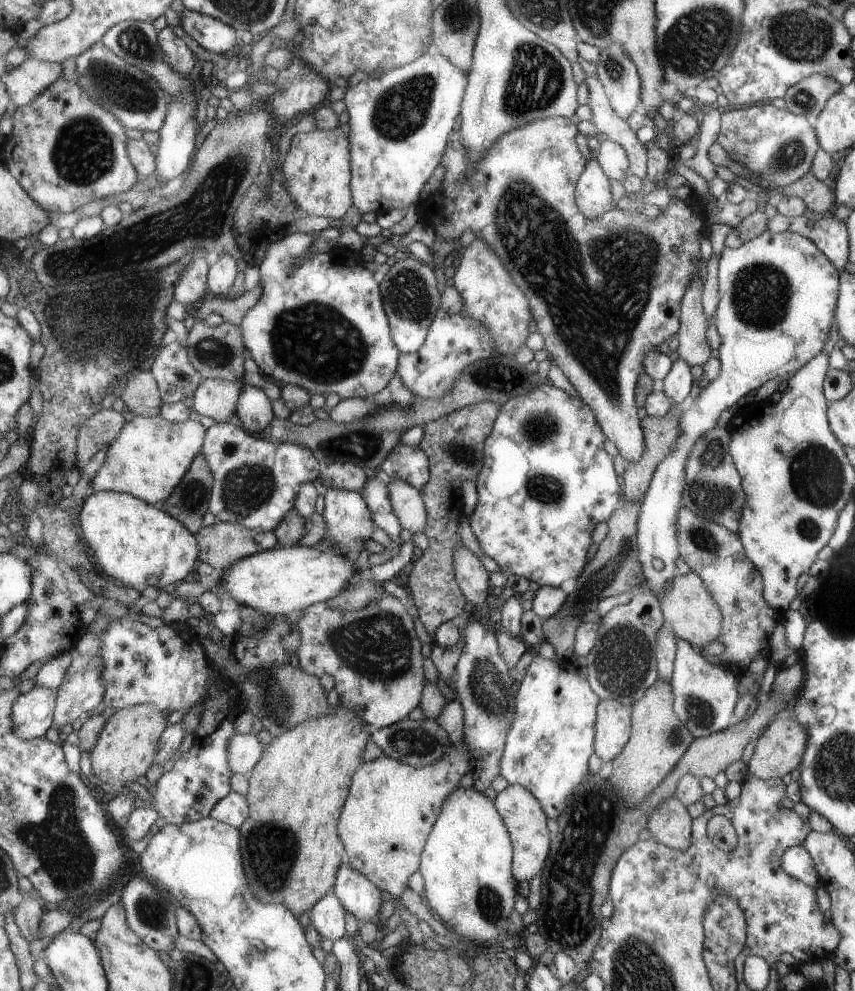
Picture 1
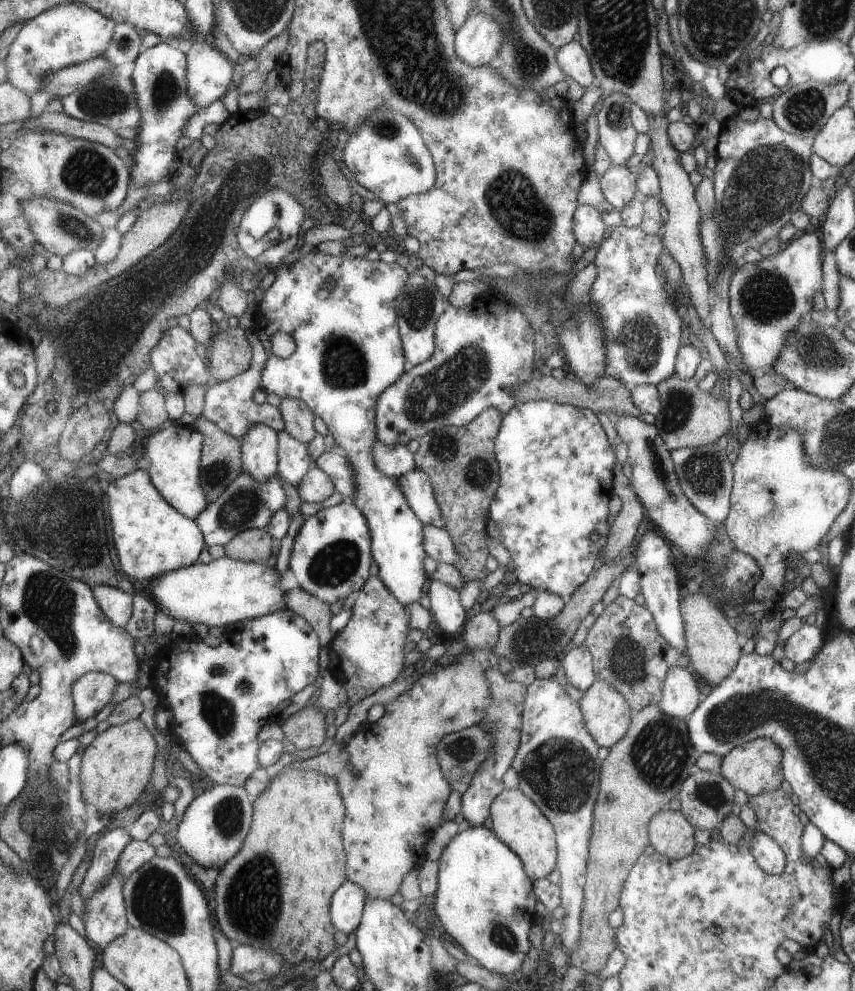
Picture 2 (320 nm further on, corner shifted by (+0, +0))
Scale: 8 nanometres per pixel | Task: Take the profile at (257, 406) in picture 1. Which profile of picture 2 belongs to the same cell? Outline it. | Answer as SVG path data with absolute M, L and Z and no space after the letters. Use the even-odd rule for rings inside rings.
M257 424L242 439L244 470L259 480L271 480L279 474L279 434L265 424Z

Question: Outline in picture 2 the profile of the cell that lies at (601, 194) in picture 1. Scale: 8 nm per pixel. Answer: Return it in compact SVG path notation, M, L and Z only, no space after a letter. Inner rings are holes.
M577 206L576 215L572 218L572 232L575 243L585 250L597 247L603 238L606 225L600 211L593 206Z

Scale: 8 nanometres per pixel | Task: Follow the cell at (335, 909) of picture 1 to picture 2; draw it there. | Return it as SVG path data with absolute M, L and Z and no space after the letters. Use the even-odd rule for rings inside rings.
M350 879L337 890L330 907L332 922L337 931L347 935L351 932L356 933L361 925L368 898L368 893Z

